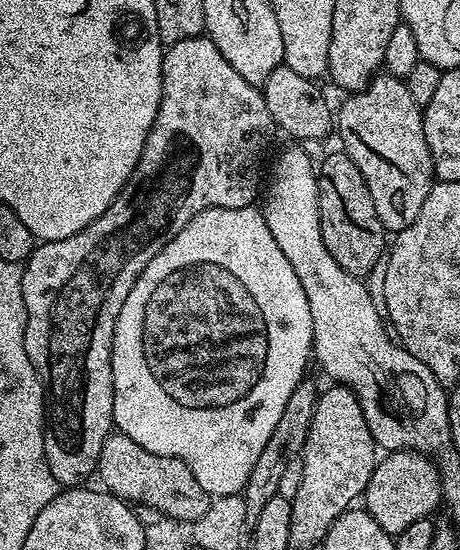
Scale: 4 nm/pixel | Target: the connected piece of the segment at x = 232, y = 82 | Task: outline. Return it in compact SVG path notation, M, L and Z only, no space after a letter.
M199 36L180 40L176 44L166 46L162 56L162 99L156 120L148 132L148 140L132 176L124 184L124 188L112 200L112 204L102 213L99 218L92 220L88 228L76 232L76 236L68 236L64 240L55 242L43 242L35 245L33 252L22 266L22 291L24 292L24 308L26 309L26 327L24 328L24 348L28 352L28 360L38 373L38 379L42 381L42 392L46 403L46 420L44 423L44 456L48 460L48 468L52 476L58 481L59 487L78 488L89 474L93 475L98 468L100 452L104 448L104 440L115 429L114 425L114 385L112 384L112 360L110 349L114 343L114 322L120 316L120 308L124 308L124 300L128 300L128 292L132 292L132 284L148 268L148 260L168 244L200 212L208 208L244 208L254 206L260 194L260 182L258 177L262 174L262 157L266 154L266 145L270 142L270 130L272 123L268 104L264 100L259 87L248 84L224 56L220 56L220 48L208 36Z

